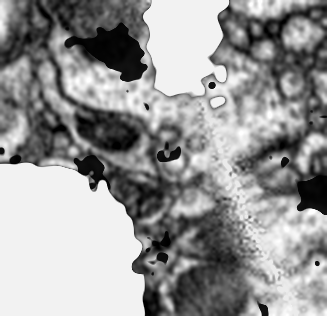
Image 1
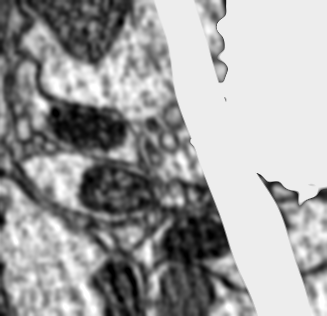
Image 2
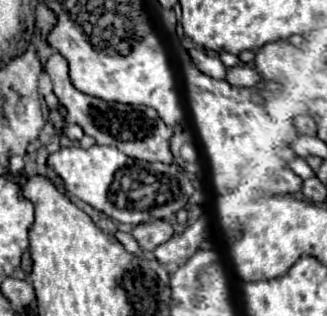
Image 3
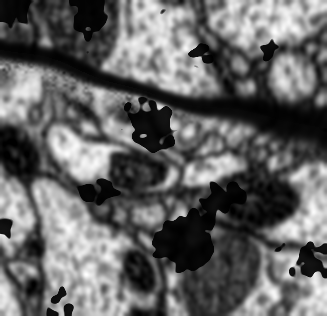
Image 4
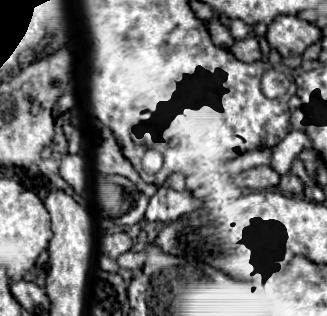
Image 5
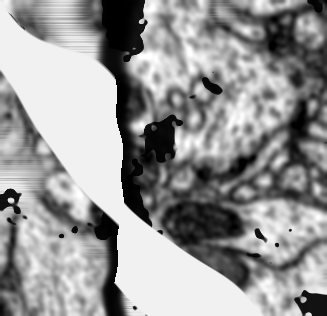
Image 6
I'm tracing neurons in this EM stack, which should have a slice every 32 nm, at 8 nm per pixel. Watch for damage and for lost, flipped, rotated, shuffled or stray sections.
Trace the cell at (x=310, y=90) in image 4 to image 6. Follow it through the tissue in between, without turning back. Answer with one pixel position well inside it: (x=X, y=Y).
(x=311, y=29)

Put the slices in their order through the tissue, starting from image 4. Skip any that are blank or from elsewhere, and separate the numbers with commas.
4, 5, 1, 3, 2, 6

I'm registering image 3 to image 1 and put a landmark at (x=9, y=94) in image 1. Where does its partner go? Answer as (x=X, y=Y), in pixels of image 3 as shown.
(x=18, y=87)

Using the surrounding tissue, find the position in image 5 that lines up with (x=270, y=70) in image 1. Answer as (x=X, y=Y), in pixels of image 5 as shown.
(x=254, y=70)

